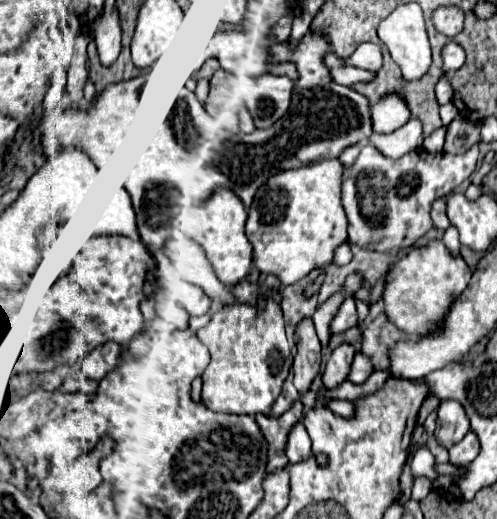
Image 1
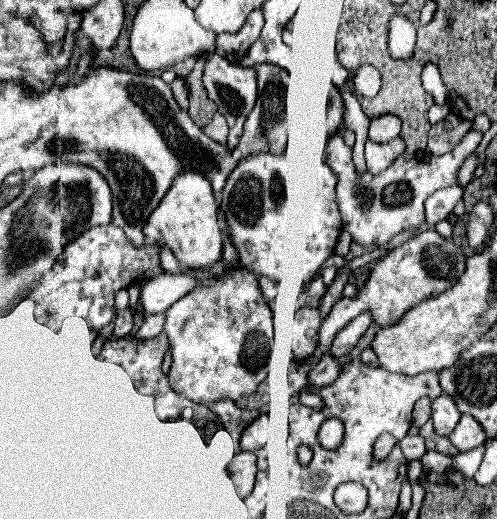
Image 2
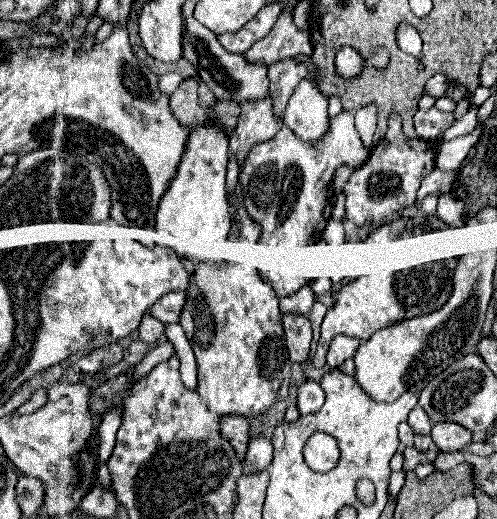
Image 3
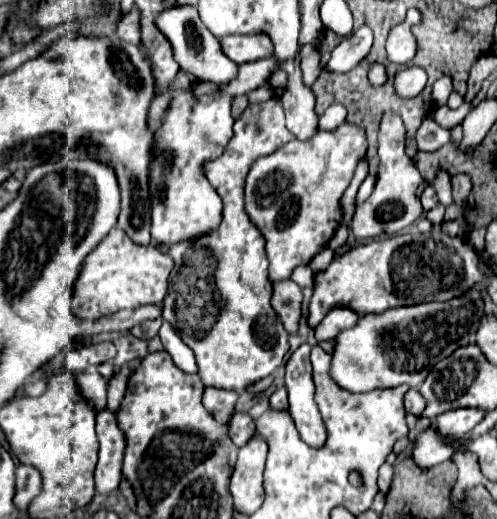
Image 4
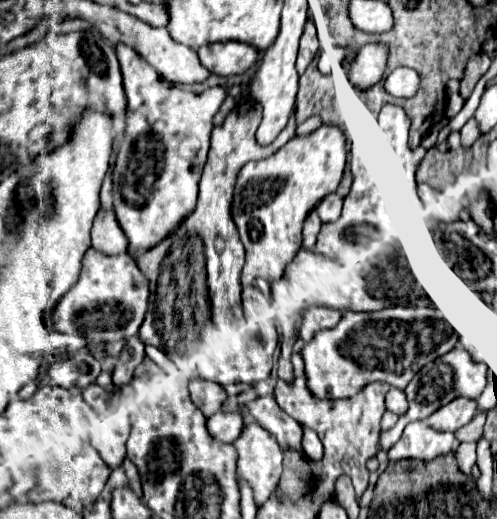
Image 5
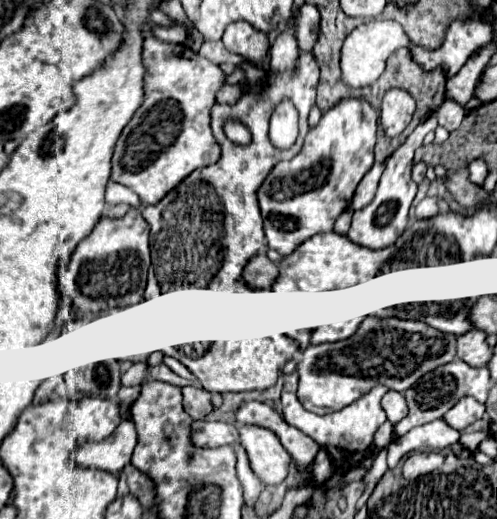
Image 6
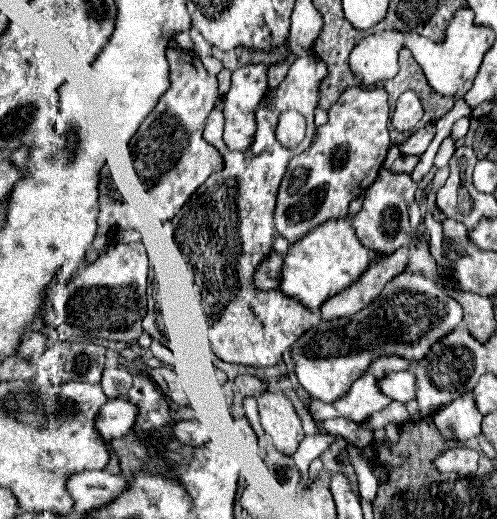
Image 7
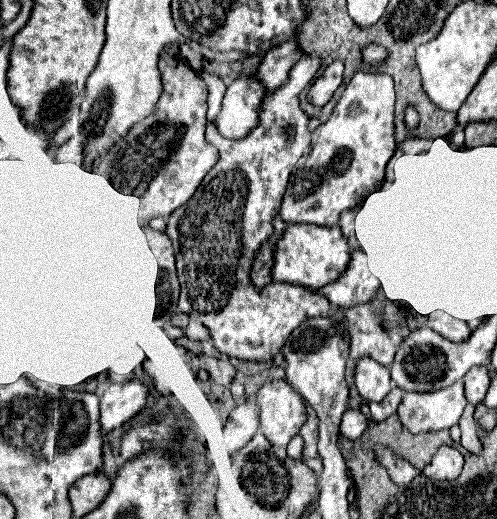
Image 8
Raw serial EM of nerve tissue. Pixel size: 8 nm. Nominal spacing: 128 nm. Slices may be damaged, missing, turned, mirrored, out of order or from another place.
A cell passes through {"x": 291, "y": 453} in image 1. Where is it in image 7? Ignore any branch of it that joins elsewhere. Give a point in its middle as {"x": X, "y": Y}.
{"x": 193, "y": 434}

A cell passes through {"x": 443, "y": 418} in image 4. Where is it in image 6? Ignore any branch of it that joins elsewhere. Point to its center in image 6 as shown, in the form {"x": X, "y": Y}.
{"x": 467, "y": 412}

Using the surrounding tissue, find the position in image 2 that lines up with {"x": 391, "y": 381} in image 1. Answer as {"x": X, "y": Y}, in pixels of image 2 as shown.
{"x": 386, "y": 377}

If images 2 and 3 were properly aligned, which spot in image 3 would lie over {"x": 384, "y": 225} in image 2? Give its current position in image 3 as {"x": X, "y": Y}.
{"x": 370, "y": 207}

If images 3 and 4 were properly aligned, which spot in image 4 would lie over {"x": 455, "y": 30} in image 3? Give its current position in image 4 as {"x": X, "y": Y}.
{"x": 450, "y": 37}

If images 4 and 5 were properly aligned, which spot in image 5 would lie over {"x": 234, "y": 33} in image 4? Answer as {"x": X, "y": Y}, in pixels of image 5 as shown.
{"x": 217, "y": 41}

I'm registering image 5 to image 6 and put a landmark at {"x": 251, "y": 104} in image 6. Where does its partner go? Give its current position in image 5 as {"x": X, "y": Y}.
{"x": 232, "y": 121}

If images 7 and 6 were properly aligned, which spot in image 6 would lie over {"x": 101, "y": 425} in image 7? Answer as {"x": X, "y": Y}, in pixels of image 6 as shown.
{"x": 116, "y": 441}

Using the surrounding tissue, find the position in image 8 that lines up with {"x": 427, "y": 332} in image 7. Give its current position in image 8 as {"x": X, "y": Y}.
{"x": 414, "y": 337}

